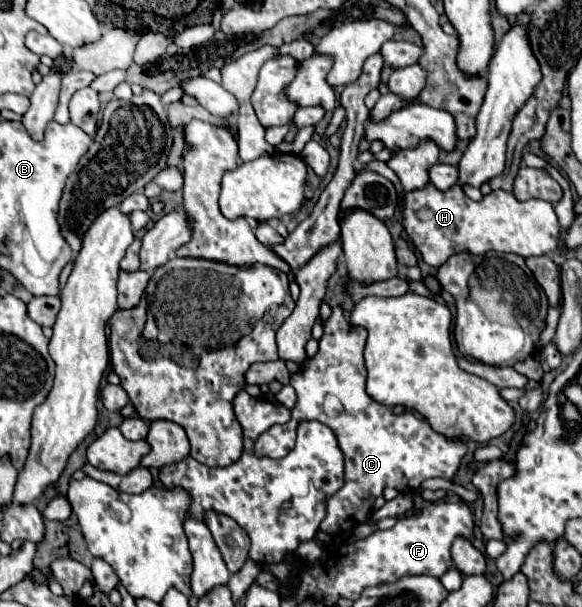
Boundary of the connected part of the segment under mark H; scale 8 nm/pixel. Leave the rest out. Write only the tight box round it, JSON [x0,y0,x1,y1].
[402,184,560,268]

